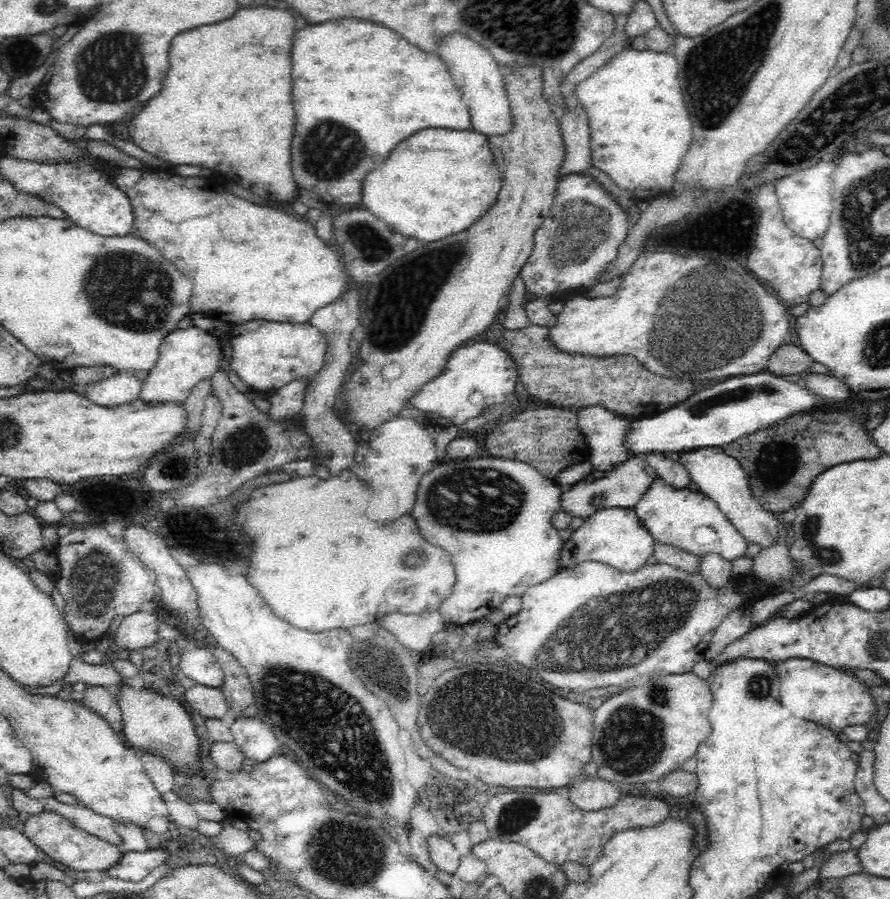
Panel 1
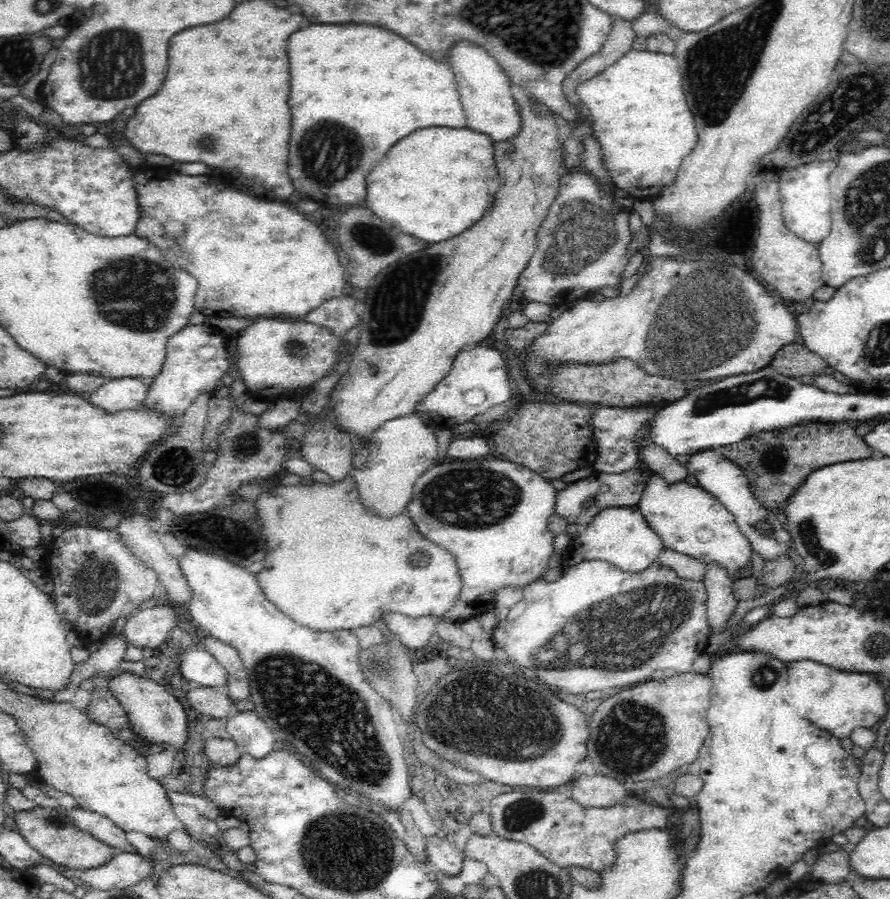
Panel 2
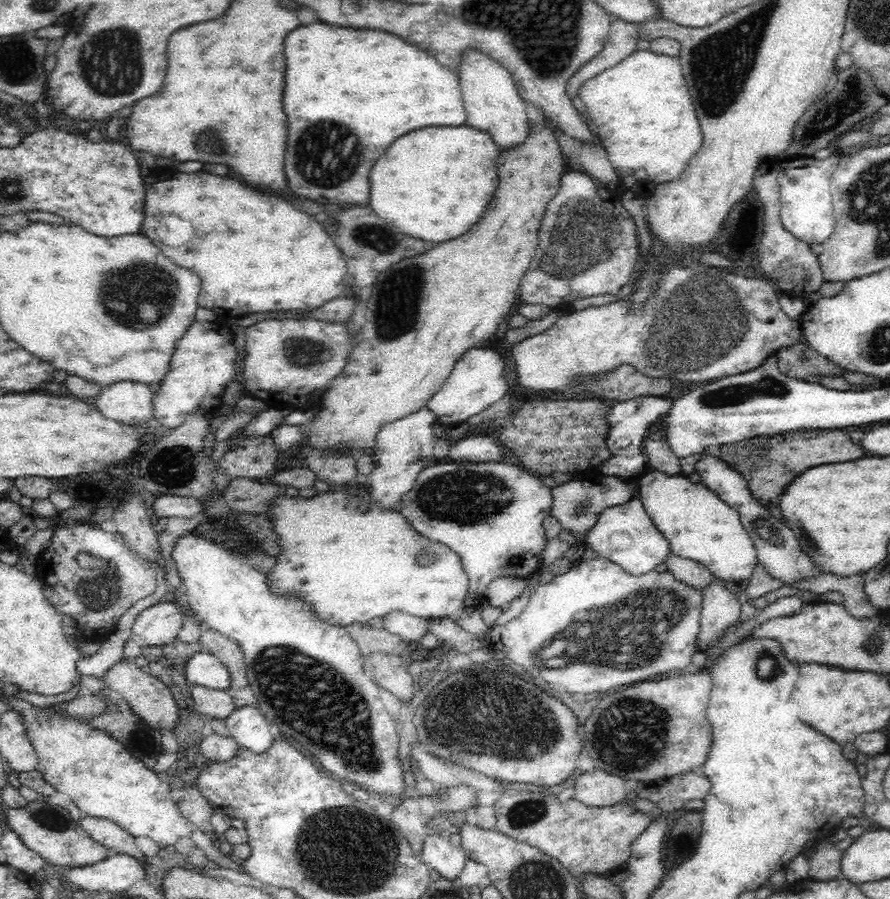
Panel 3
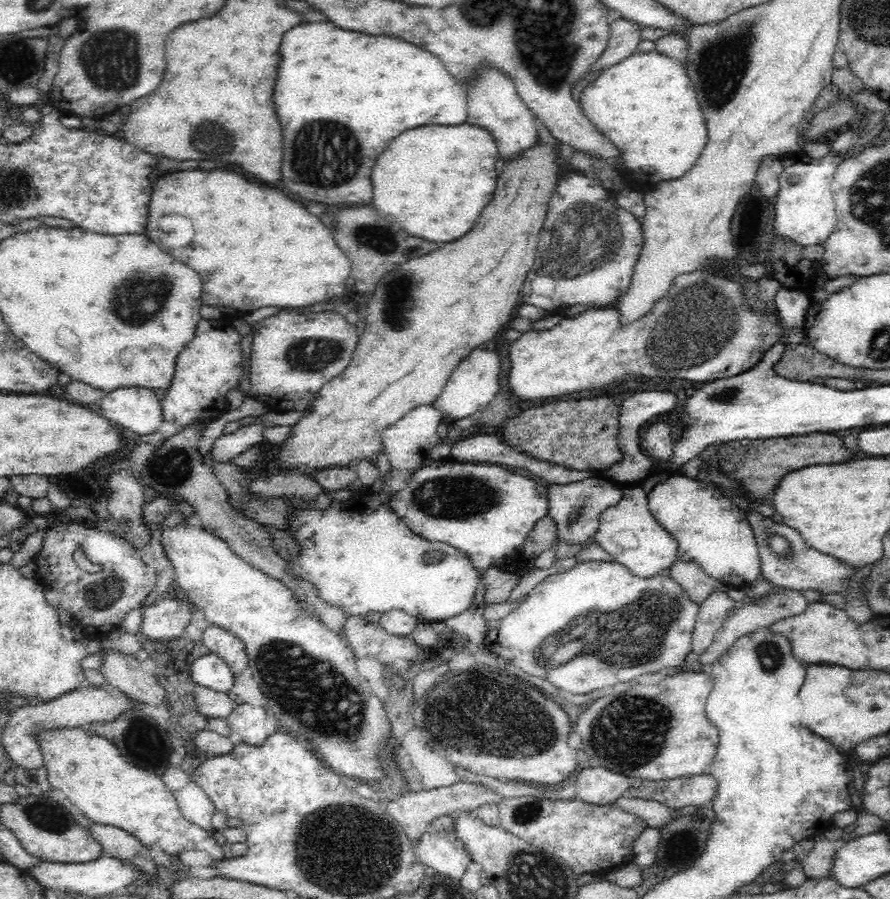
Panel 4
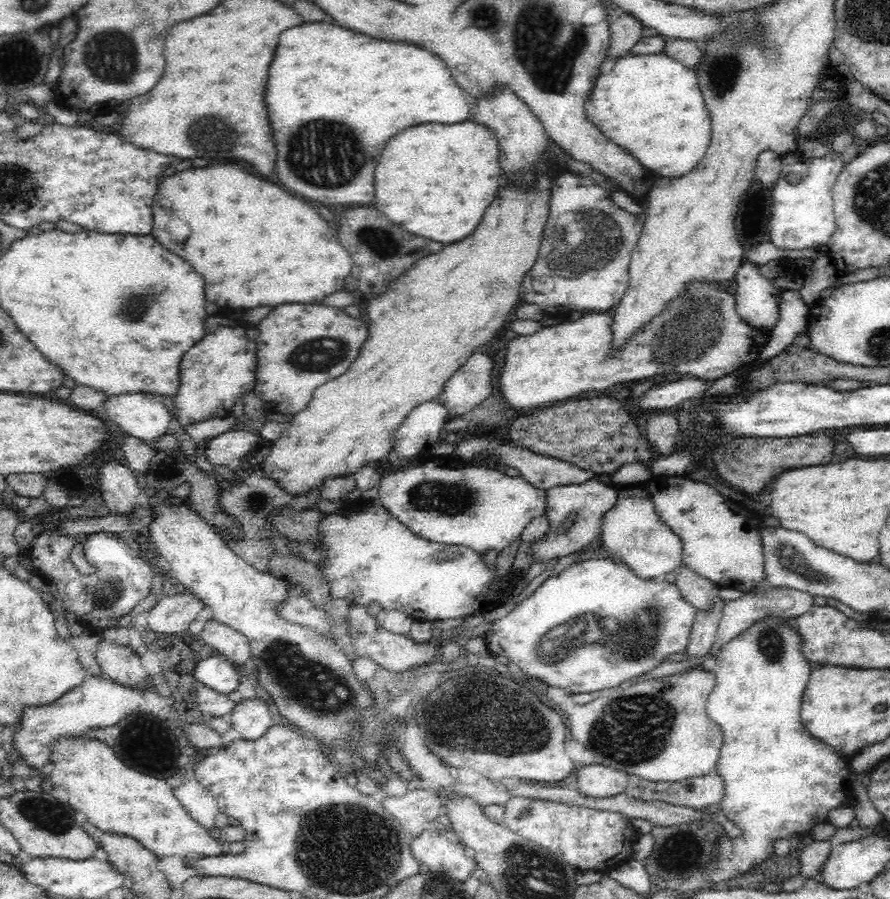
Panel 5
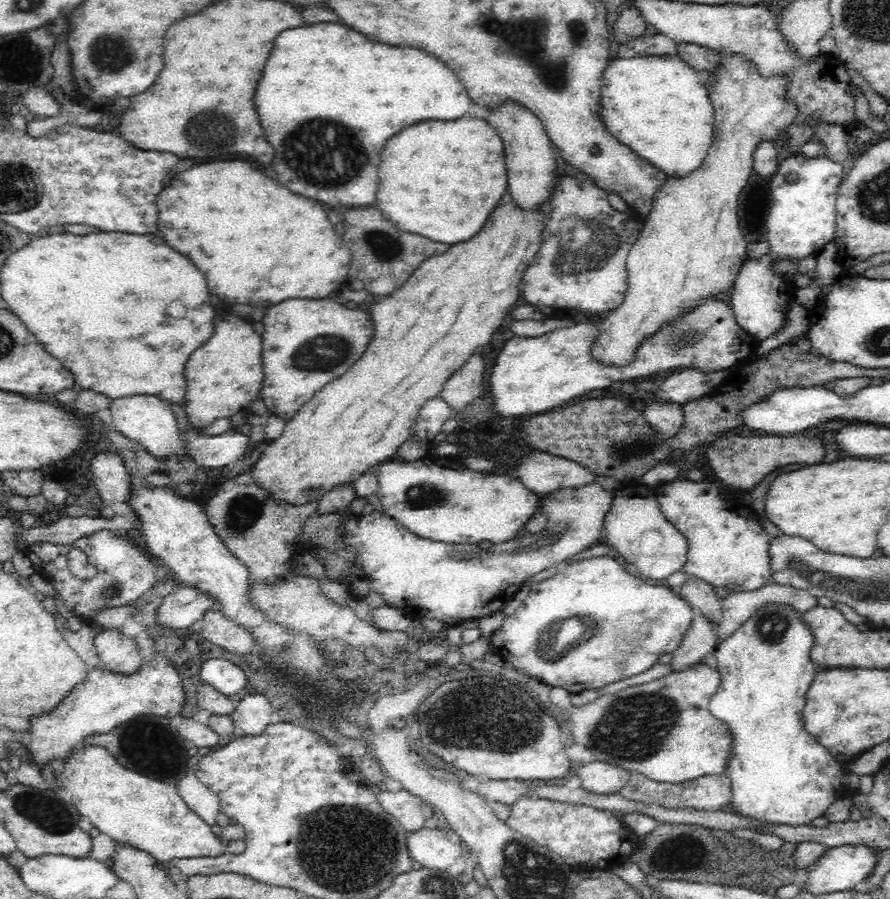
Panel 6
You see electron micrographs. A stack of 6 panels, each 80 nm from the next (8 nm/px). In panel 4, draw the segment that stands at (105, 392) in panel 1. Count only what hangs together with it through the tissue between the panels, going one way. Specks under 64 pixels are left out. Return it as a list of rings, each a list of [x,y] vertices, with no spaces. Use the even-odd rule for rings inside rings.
[[[120,387],[99,400],[104,418],[114,420],[133,436],[148,436],[164,422],[160,400],[146,387]]]

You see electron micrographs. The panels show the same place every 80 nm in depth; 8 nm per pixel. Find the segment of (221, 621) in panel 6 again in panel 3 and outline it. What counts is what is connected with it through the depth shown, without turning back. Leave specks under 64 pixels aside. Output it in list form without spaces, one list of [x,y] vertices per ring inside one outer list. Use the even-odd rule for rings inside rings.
[[[208,629],[201,634],[199,642],[202,642],[201,647],[204,652],[218,658],[218,661],[228,669],[232,688],[248,686],[244,654],[235,640],[224,637],[214,629]]]

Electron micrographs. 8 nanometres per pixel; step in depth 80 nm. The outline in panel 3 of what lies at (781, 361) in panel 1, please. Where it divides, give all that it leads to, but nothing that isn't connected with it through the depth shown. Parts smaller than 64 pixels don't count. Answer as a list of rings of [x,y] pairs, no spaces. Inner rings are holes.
[[[804,341],[777,351],[777,367],[786,377],[801,381],[808,376],[840,377],[842,372],[846,372]]]

